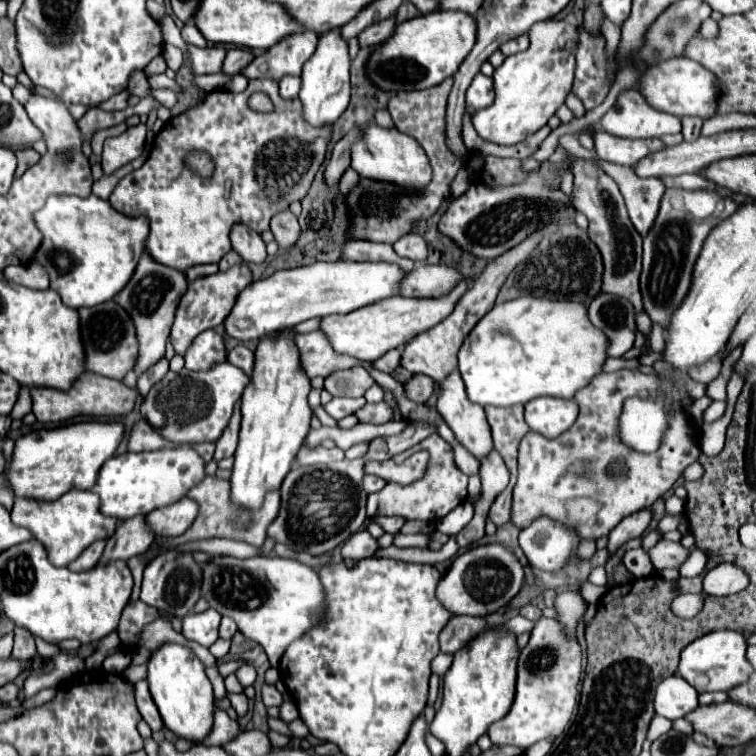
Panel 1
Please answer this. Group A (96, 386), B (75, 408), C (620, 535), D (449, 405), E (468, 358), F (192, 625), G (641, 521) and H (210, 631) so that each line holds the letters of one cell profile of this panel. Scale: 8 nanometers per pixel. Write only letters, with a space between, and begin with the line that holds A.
A B
C G
D
E
F H

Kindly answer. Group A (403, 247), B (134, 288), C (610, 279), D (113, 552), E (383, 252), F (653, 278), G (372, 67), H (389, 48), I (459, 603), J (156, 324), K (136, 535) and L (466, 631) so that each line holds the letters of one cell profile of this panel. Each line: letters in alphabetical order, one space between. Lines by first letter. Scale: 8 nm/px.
A
B J
C
D K
E
F
G H
I
L

